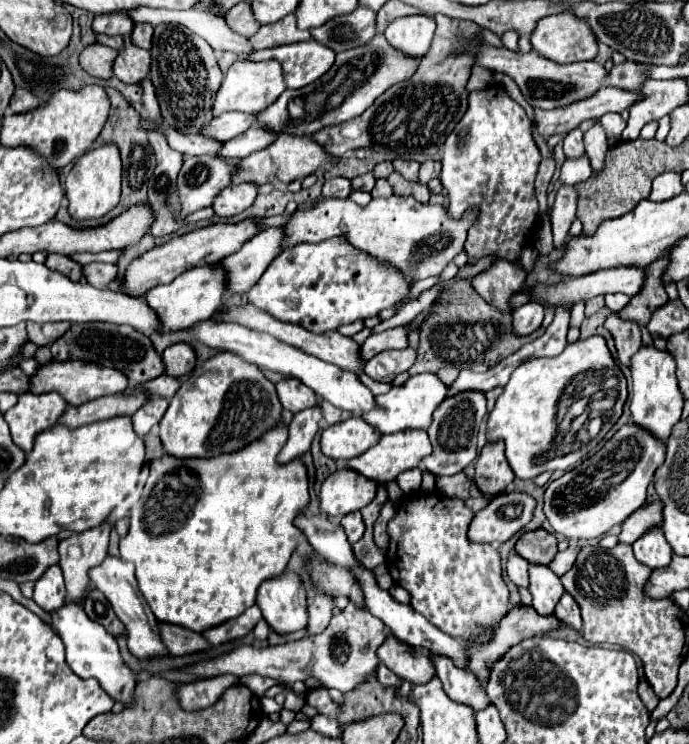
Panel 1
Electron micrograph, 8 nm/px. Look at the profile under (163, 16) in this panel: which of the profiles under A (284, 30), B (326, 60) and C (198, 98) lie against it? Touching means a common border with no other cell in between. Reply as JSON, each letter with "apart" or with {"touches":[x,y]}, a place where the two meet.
{"A":{"touches":[250,44]},"B":{"touches":[246,52]},"C":{"touches":[192,32]}}

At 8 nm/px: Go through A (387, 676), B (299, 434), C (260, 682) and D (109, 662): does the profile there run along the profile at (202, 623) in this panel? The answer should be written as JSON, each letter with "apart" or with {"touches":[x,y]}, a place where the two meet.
{"A":"apart","B":{"touches":[282,447]},"C":"apart","D":"apart"}

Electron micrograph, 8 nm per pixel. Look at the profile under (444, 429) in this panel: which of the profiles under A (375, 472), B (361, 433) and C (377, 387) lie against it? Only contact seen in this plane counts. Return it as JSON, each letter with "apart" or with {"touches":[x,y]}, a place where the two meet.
{"A":{"touches":[432,447]},"B":"apart","C":"apart"}

